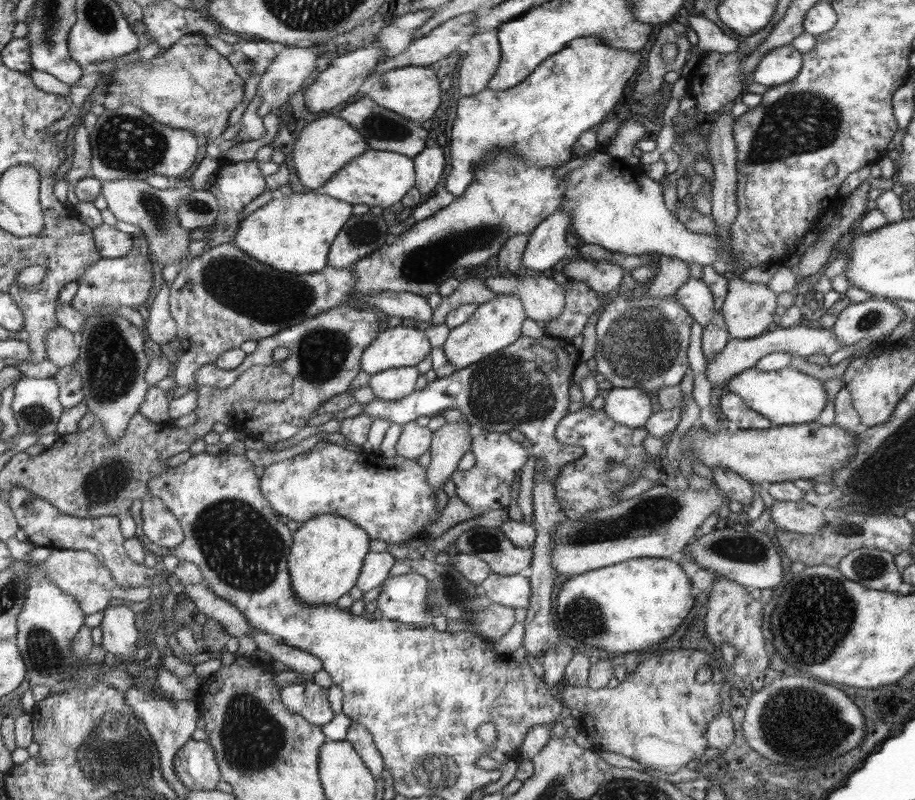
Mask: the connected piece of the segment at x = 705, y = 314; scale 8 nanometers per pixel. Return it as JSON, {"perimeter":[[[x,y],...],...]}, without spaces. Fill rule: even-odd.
{"perimeter":[[[688,279],[684,286],[676,291],[675,298],[688,309],[698,324],[703,327],[711,324],[715,312],[714,294],[702,279]]]}

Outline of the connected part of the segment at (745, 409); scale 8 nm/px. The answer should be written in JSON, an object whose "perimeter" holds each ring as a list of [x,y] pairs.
{"perimeter":[[[729,392],[720,399],[720,410],[722,417],[730,421],[730,425],[737,430],[768,429],[773,423],[752,410],[738,394]]]}

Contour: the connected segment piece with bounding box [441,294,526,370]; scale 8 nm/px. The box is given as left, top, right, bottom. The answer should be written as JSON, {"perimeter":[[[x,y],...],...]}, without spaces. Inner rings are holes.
{"perimeter":[[[499,294],[494,300],[481,304],[466,322],[452,328],[446,342],[441,347],[448,361],[457,370],[471,367],[484,357],[502,351],[503,348],[514,343],[520,336],[520,328],[524,320],[526,320],[526,314],[524,314],[523,301],[516,296]]]}

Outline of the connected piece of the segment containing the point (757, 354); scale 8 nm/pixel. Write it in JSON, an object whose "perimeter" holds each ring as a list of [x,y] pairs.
{"perimeter":[[[805,322],[790,328],[778,326],[778,328],[773,329],[772,332],[765,332],[763,335],[750,340],[731,338],[720,354],[714,358],[706,358],[708,362],[707,376],[713,387],[719,387],[726,384],[731,377],[740,374],[740,372],[752,369],[760,358],[773,354],[774,352],[789,353],[792,356],[806,358],[813,355],[825,355],[830,357],[844,347],[842,341],[834,335],[832,329],[816,329],[814,326],[808,327]]]}

